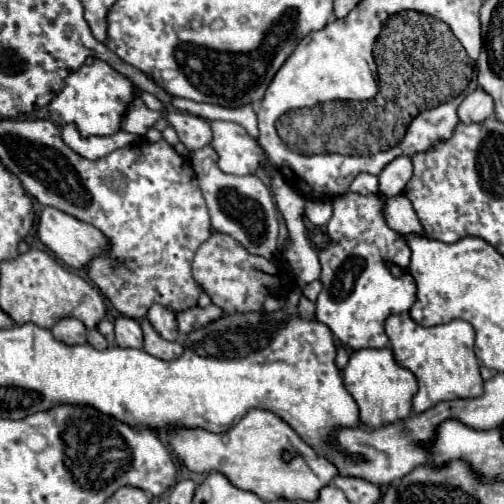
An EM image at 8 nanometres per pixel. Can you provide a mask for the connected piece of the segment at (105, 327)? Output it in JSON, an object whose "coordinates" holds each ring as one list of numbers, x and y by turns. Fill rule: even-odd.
{"coordinates":[[104,318,104,320,100,320,96,328,98,328,98,332,100,332,100,334,104,334,104,338,110,342,110,346,114,346,114,344,116,344,116,342,114,342,114,324,112,324,110,320,106,320,106,318]]}

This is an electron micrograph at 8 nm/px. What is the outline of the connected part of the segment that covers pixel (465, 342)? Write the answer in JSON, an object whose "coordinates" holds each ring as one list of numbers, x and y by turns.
{"coordinates":[[394,314,386,320,386,334,390,336,390,344,392,350,396,354,396,360,400,362,400,366,408,368,414,372,416,380,418,380,418,394,414,396,414,412,426,412,430,408,434,408,438,402,444,400,458,400,458,398,476,398,482,394,484,390,484,380,480,376,480,364,478,358,474,354,474,328,464,322,464,320,452,320,448,324,440,324,440,326,420,326,416,324,408,314]]}

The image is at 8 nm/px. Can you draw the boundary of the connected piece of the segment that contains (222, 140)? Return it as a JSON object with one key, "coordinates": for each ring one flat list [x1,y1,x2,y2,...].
{"coordinates":[[214,120,212,132,212,148,220,154,218,166,228,174,254,174,264,166,266,154,258,146,258,140,252,138,240,124,236,122,220,122]]}

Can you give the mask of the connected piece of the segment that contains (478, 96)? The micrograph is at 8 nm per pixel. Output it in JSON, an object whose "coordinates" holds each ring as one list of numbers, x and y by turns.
{"coordinates":[[478,88,472,94,468,94,464,98,464,102,460,104,460,108,458,108,460,122,468,122,468,124,472,124,472,122,484,122,484,118,488,118,492,114,494,114,494,100,482,88]]}

